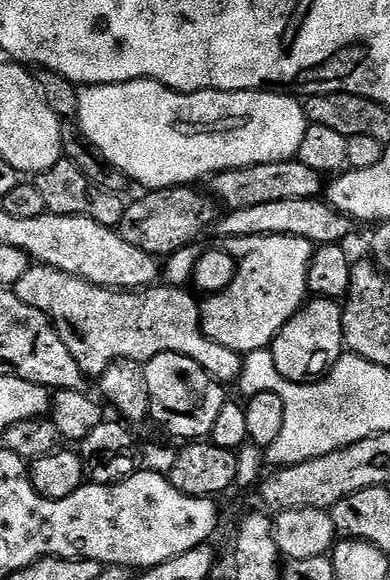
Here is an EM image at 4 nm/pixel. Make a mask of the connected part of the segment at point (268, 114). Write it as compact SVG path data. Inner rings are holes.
M131 80L119 84L103 84L102 86L86 86L77 95L79 108L75 119L81 131L85 133L85 140L93 145L94 150L119 172L123 172L130 183L137 182L146 191L151 190L172 190L175 186L188 186L197 184L197 181L208 179L214 174L221 174L224 170L234 170L255 164L271 164L272 162L288 162L296 159L299 152L299 143L303 140L303 132L307 132L310 121L305 117L305 107L294 95L288 92L274 92L272 89L264 90L200 90L184 94L178 90L167 88L158 82L143 80Z

